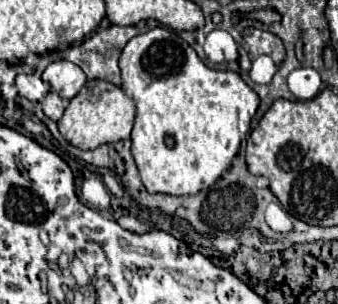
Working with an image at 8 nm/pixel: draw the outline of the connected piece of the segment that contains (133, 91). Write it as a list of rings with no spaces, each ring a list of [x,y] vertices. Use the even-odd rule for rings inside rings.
[[[163,26],[131,38],[121,52],[119,68],[121,84],[117,88],[123,88],[125,94],[131,96],[137,104],[135,126],[131,132],[131,154],[147,192],[185,196],[213,186],[217,178],[231,166],[241,140],[251,128],[251,118],[259,106],[257,92],[253,92],[237,72],[213,70],[205,66],[197,52],[183,38]],[[167,134],[175,138],[175,148],[165,146]]]

